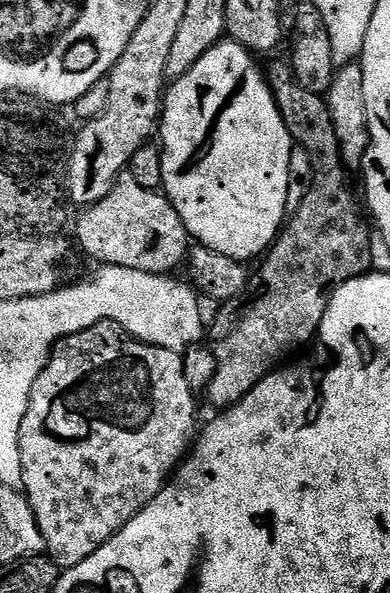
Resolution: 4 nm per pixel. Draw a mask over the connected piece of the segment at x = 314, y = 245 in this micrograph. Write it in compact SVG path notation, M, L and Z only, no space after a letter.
M280 60L273 62L269 68L266 68L266 75L268 78L268 84L272 88L272 93L276 99L276 105L278 110L282 114L282 118L286 122L286 130L290 130L293 141L299 147L304 148L310 154L310 166L312 167L312 184L306 190L306 198L302 202L302 206L298 206L298 210L294 210L287 217L286 223L279 236L276 237L276 241L272 244L272 247L268 249L266 255L263 257L261 266L257 272L254 272L254 275L248 281L248 288L242 294L238 294L232 300L225 300L219 305L220 308L216 312L216 317L211 317L210 327L207 329L206 336L210 341L212 339L212 344L210 343L210 351L212 353L213 359L216 360L216 369L212 374L212 381L208 383L206 389L206 395L208 395L208 400L210 403L216 407L216 410L223 410L226 408L231 408L232 405L237 404L240 399L242 399L246 393L250 390L254 390L254 386L262 378L266 378L272 372L276 371L277 368L281 367L289 359L288 356L291 352L296 352L299 350L303 344L311 345L313 343L314 337L317 332L320 330L320 323L322 318L326 314L328 309L328 300L331 296L336 293L338 286L342 286L346 282L350 282L354 278L365 275L373 267L372 264L372 240L368 237L368 228L364 225L364 220L360 217L360 208L356 205L356 196L352 193L352 188L348 185L348 175L350 175L349 169L346 167L342 154L340 153L340 143L338 142L338 136L334 134L334 122L332 121L332 115L328 109L328 101L324 96L319 96L314 94L310 90L306 90L306 86L302 86L296 80L296 76L292 72L291 63L285 62L284 64Z

